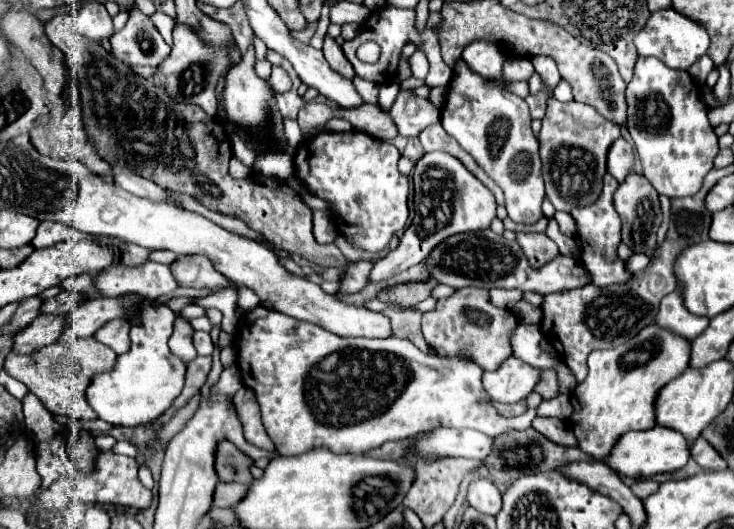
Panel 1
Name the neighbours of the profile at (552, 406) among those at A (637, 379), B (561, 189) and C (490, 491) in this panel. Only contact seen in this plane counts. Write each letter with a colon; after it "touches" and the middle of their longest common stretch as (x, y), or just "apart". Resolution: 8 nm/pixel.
A: touches (571, 407)
B: apart
C: apart

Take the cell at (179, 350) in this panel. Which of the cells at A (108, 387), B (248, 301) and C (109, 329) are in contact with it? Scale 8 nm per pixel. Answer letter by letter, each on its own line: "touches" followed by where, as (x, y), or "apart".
A: touches (169, 348)
B: apart
C: apart

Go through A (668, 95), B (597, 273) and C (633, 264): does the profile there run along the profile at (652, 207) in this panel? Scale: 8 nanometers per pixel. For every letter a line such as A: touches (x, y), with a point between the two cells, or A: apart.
A: touches (650, 183)
B: touches (617, 211)
C: touches (643, 253)

